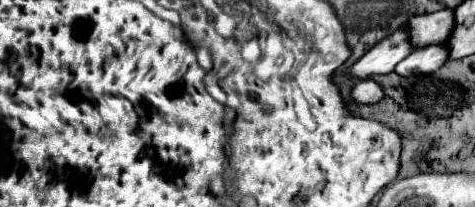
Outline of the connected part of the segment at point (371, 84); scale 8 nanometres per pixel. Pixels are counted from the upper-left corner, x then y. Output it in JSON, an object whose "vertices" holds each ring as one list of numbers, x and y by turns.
{"vertices":[[363,79,363,81,359,81,359,83,353,87,351,95,353,95,353,99,355,99,357,103,377,103,377,101,383,99,385,91,383,91,383,87,381,87,377,81,373,81,373,79]]}

